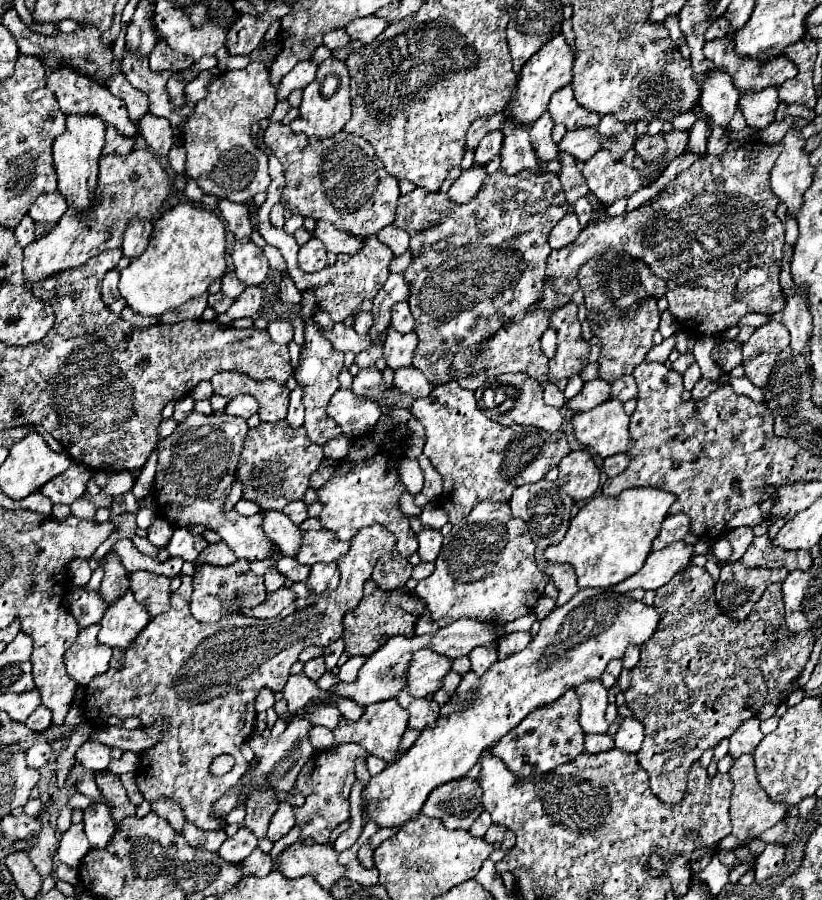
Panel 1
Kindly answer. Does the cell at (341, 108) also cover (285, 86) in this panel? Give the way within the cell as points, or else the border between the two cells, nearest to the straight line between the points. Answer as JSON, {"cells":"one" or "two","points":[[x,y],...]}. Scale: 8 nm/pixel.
{"cells":"two","points":[[303,90],[316,78],[318,65]]}

